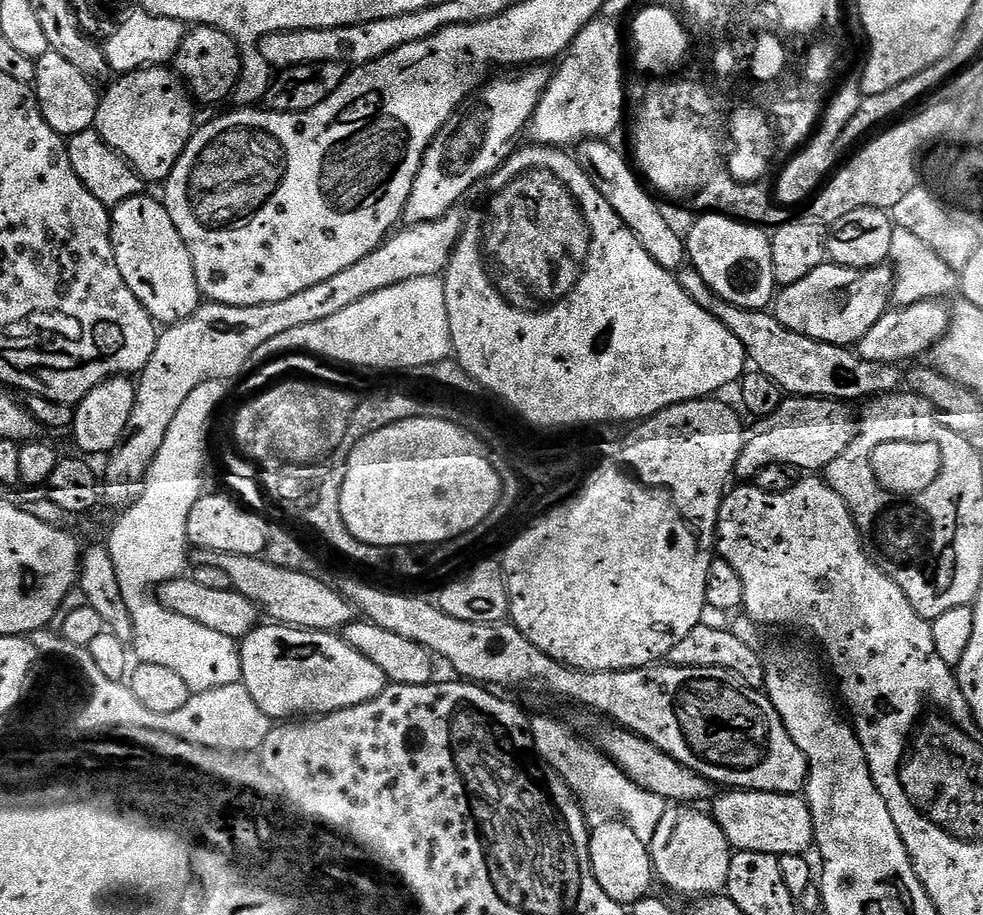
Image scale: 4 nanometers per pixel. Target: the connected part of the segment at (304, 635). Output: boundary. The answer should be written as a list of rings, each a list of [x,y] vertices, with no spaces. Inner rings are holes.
[[[258,626],[238,644],[243,686],[269,721],[292,722],[295,716],[321,718],[381,699],[386,687],[384,675],[364,657],[357,656],[339,635],[271,627]]]

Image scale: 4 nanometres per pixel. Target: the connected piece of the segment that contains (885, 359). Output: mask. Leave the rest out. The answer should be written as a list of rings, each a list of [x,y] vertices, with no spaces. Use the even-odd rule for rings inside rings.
[[[930,299],[914,305],[896,306],[884,312],[882,318],[878,318],[878,322],[874,322],[874,326],[870,326],[870,330],[866,330],[866,334],[860,339],[858,355],[866,358],[866,362],[900,366],[903,365],[903,360],[912,362],[923,357],[920,356],[923,352],[931,353],[946,336],[948,327],[954,319],[953,313],[948,313],[944,303],[943,299]]]

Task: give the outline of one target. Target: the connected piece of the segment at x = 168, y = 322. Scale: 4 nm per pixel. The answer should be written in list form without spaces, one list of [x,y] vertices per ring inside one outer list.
[[[148,195],[135,196],[111,209],[114,258],[118,262],[118,270],[122,270],[122,278],[126,286],[134,290],[134,298],[142,302],[142,306],[152,315],[157,325],[171,326],[192,316],[202,305],[202,297],[194,274],[190,250],[186,242],[182,242],[182,234],[178,234],[178,226],[174,226],[163,203],[157,197],[155,200]]]

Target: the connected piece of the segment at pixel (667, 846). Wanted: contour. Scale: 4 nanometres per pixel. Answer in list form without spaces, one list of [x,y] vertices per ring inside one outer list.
[[[680,816],[677,820],[666,818],[654,834],[650,845],[652,866],[655,875],[668,888],[676,892],[705,892],[708,898],[715,897],[715,892],[723,893],[728,882],[728,871],[732,865],[733,853],[730,845],[724,839],[724,831],[719,823],[716,824],[708,816]]]

